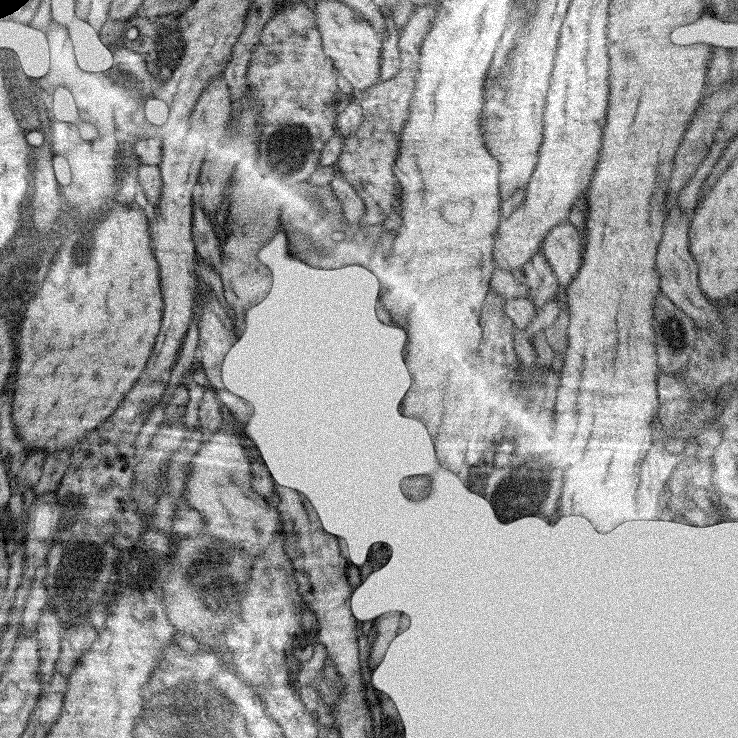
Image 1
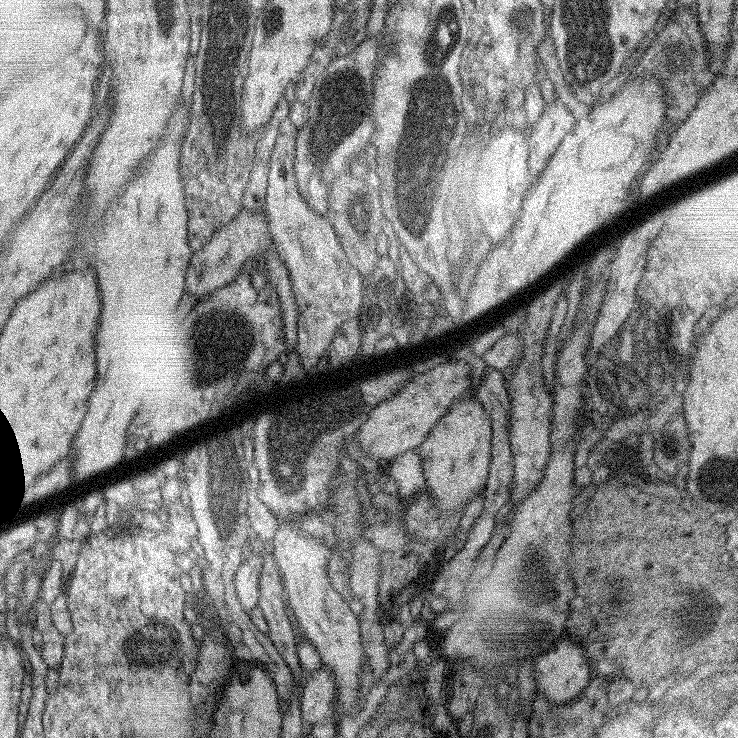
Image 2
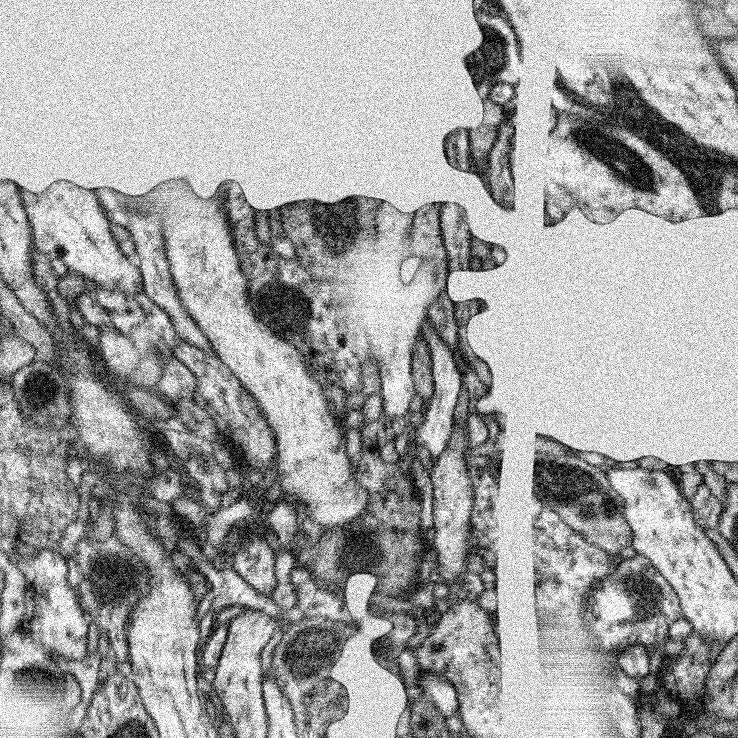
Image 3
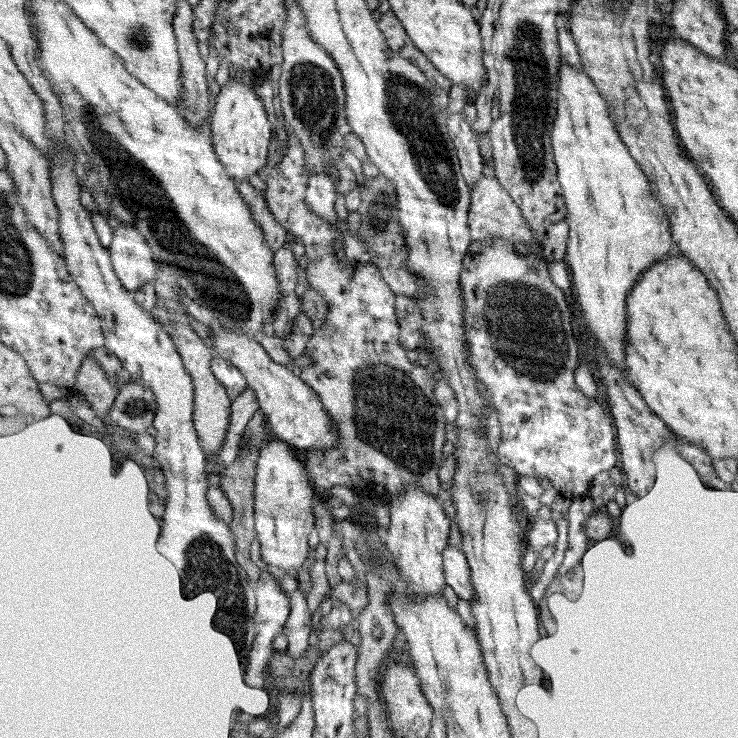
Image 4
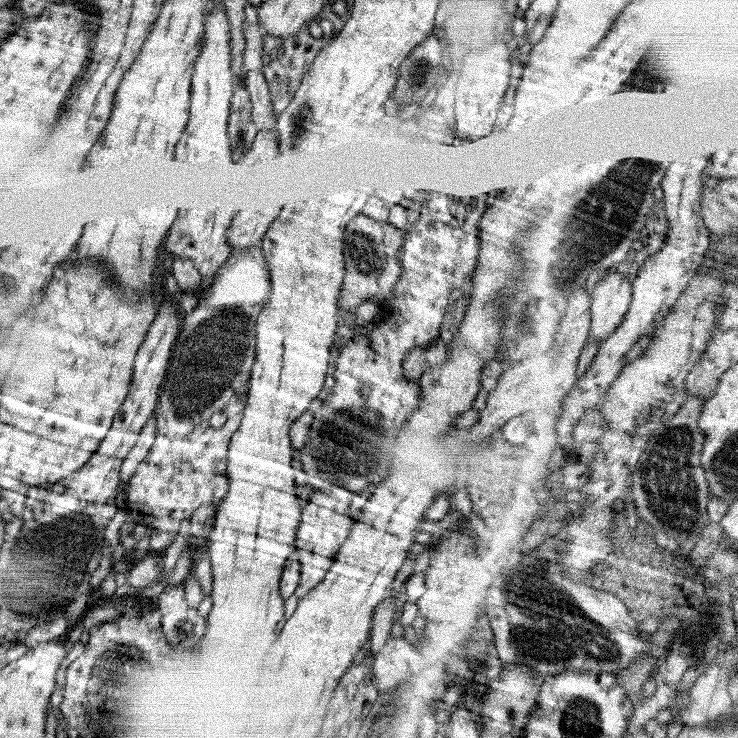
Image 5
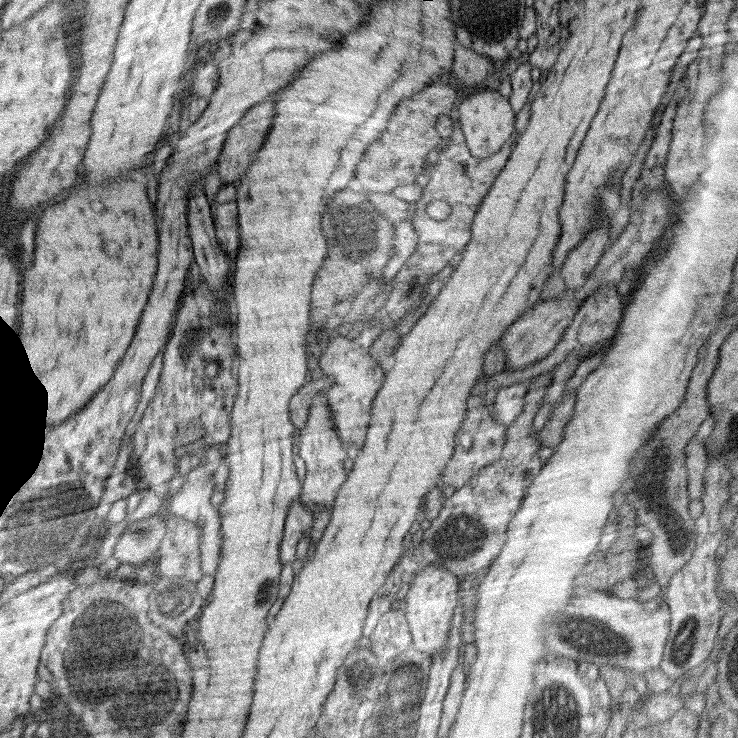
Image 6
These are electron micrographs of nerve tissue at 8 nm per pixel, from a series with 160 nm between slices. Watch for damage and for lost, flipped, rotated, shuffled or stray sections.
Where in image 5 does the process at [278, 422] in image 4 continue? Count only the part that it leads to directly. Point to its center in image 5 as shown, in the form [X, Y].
[525, 385]

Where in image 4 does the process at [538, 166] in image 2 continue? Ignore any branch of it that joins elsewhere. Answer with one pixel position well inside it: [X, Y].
[193, 106]

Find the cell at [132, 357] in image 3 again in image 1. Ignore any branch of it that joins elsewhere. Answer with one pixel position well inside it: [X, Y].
[562, 249]

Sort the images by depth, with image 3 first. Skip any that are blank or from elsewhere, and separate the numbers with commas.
3, 1, 6, 5, 4, 2

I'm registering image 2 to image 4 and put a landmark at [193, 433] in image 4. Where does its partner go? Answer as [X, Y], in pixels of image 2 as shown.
[550, 415]

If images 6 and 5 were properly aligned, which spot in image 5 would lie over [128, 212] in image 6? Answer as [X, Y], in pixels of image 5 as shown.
[137, 259]

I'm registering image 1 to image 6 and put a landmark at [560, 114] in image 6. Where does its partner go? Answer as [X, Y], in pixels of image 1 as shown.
[453, 46]

